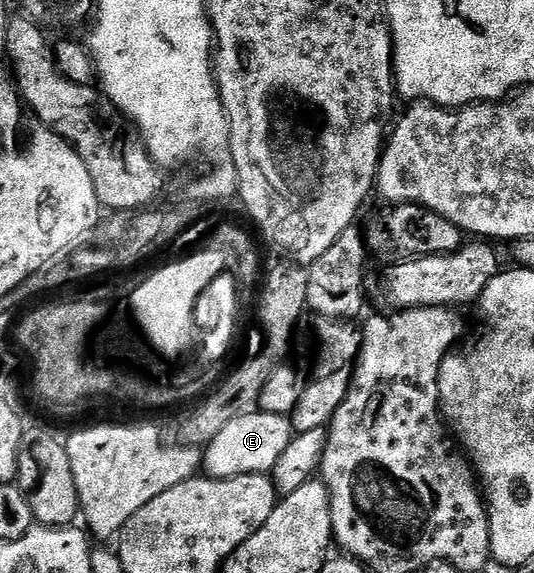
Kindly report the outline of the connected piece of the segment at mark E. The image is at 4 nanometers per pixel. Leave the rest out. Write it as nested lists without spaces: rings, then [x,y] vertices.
[[[250,411],[240,413],[211,443],[203,449],[203,469],[210,477],[227,479],[248,473],[272,474],[279,457],[294,439],[293,427],[288,416],[280,417],[274,413]]]

